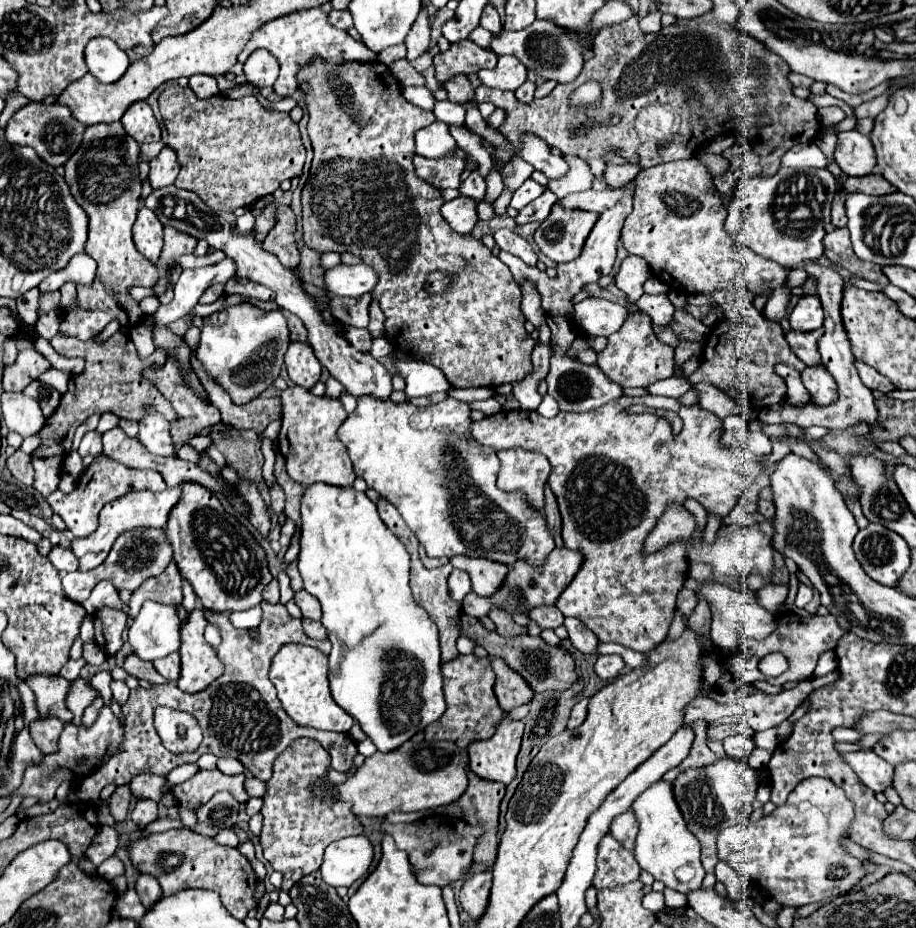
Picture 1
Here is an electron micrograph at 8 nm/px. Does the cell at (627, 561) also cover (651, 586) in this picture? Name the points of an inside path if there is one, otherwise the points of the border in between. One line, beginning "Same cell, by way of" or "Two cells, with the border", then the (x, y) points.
Same cell, by way of (640, 572)

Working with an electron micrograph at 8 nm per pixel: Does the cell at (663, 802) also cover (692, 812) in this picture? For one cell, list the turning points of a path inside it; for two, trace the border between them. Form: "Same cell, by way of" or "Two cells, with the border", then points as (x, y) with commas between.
Two cells, with the border (673, 783), (674, 798), (679, 804), (683, 819), (687, 824), (687, 829), (697, 837), (701, 844), (702, 864), (706, 873)

